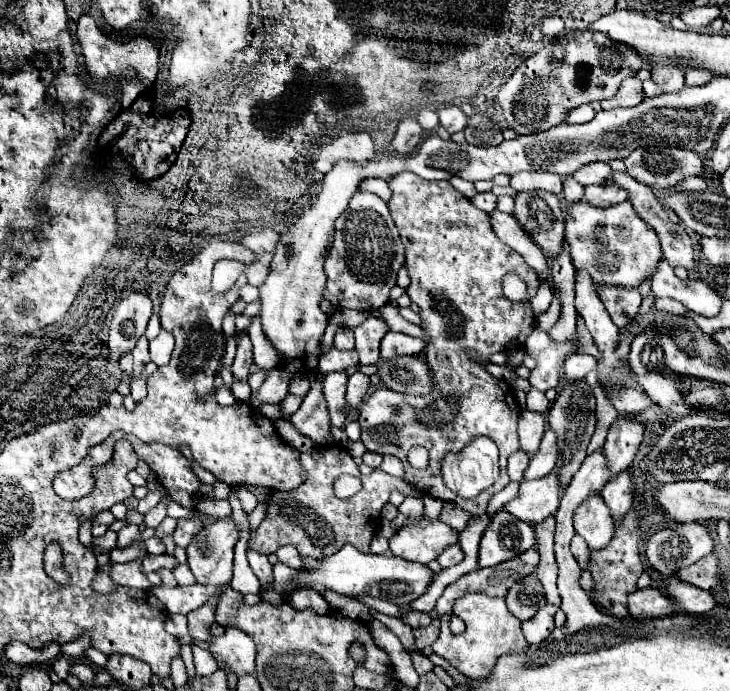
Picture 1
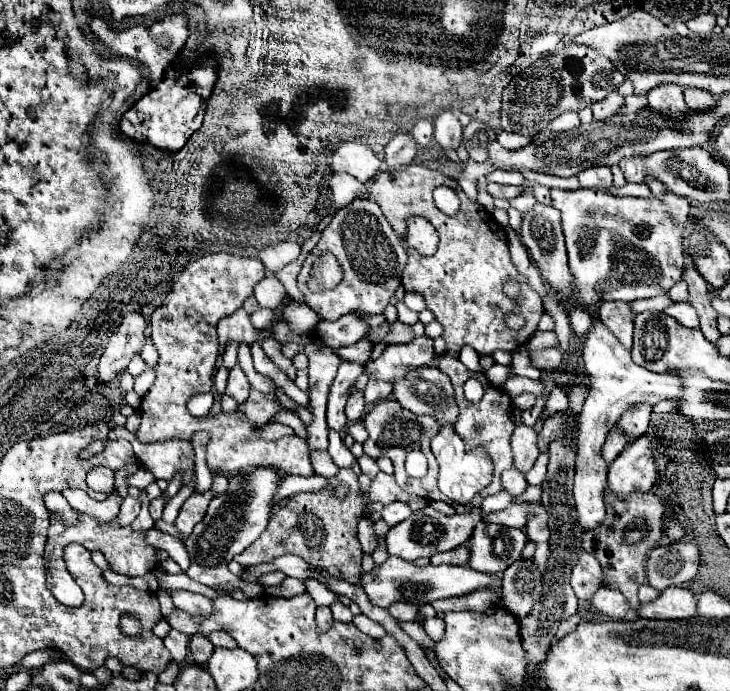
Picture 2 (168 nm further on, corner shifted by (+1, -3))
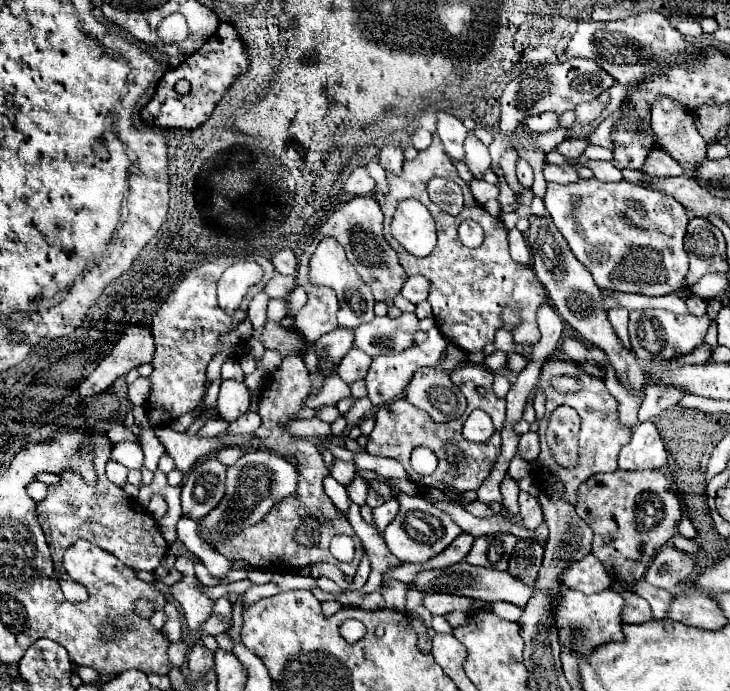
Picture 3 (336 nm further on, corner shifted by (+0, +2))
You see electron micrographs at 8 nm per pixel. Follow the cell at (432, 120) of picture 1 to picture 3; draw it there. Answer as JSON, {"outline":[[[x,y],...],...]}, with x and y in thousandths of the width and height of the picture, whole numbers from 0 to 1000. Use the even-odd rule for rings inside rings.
{"outline":[[[573,185],[564,197],[564,208],[570,217],[584,217],[589,211],[589,205],[592,205],[592,191],[584,185]]]}

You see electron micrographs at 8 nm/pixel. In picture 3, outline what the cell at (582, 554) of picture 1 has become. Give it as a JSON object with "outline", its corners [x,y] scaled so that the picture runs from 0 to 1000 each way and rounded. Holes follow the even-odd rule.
{"outline":[[[805,802],[803,808],[784,813],[784,819],[778,825],[773,825],[773,831],[767,831],[767,839],[778,851],[795,854],[800,860],[825,857],[838,848],[838,839],[836,839],[830,822],[822,816],[822,810],[816,810],[814,802]]]}

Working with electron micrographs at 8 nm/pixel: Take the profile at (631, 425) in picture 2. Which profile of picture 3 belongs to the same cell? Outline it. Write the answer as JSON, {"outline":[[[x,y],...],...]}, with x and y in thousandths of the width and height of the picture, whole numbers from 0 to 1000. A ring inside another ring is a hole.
{"outline":[[[726,313],[726,333],[721,336],[721,344],[729,359],[729,391],[737,399],[737,405],[745,411],[764,454],[795,483],[795,489],[800,489],[803,495],[811,495],[814,501],[830,509],[855,562],[860,562],[863,567],[882,567],[888,559],[885,544],[879,533],[874,530],[871,515],[863,507],[855,507],[855,501],[844,489],[844,480],[833,466],[830,449],[825,446],[825,420],[814,411],[811,397],[800,385],[795,385],[795,379],[786,373],[773,342],[756,324],[756,315],[753,313]]]}

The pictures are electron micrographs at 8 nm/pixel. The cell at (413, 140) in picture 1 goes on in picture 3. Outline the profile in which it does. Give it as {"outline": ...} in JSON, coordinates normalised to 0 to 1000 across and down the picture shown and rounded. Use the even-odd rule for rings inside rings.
{"outline":[[[532,208],[521,217],[521,229],[518,234],[523,237],[526,246],[532,249],[540,249],[540,252],[548,252],[551,246],[551,234],[553,234],[553,217],[542,208]]]}

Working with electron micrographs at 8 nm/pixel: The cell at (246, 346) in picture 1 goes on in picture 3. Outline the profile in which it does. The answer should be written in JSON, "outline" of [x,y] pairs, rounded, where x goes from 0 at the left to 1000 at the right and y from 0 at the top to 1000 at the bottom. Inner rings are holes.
{"outline":[[[307,550],[299,570],[299,596],[307,608],[318,611],[342,590],[342,564],[334,553]]]}

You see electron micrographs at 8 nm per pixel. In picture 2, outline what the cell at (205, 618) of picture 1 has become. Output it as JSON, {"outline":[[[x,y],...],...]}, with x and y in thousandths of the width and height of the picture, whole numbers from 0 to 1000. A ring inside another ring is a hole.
{"outline":[[[264,919],[262,928],[259,928],[259,939],[262,939],[262,948],[264,948],[264,957],[270,962],[284,962],[289,945],[292,945],[292,933],[284,922],[278,919]]]}

